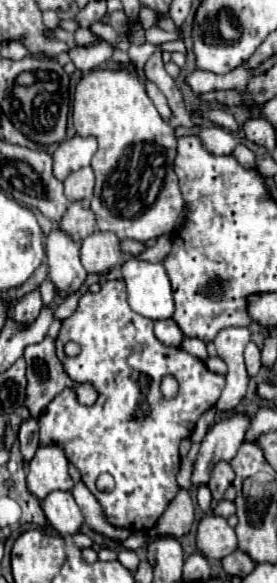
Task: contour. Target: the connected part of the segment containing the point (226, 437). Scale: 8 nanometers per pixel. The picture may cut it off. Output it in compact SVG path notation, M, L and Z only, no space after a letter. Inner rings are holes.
M232 415L222 421L218 421L202 439L200 453L192 467L192 485L208 485L212 467L220 461L232 461L238 447L244 443L244 433L248 429L248 417L246 415Z

